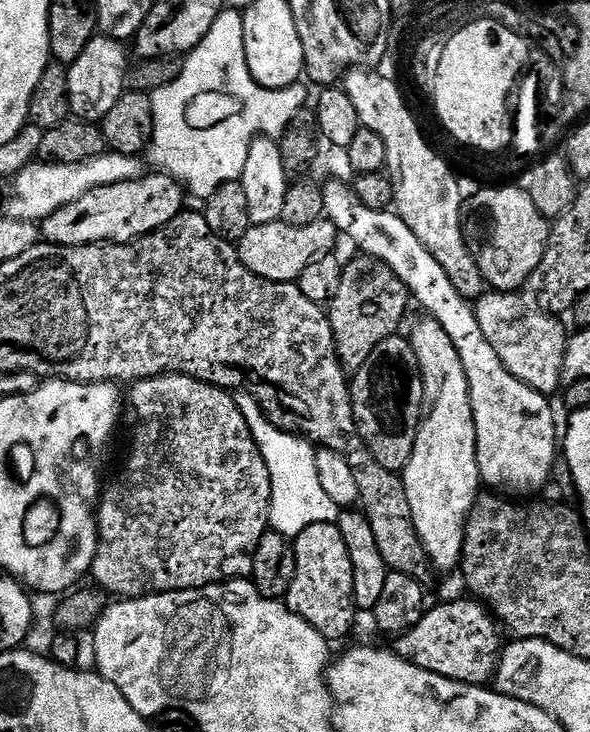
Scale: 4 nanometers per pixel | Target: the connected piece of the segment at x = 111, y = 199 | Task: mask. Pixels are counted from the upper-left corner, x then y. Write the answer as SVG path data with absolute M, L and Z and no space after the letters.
M146 174L138 180L90 190L90 194L78 198L78 202L70 202L70 206L59 208L39 221L41 237L47 243L58 244L61 248L87 244L130 244L133 240L140 240L165 228L185 211L186 189L172 176L152 175L156 176Z

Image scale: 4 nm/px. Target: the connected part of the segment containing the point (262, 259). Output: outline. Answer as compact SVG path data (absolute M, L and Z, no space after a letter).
M327 218L310 226L294 226L283 222L257 224L239 240L238 251L242 262L255 276L279 284L290 284L299 281L303 271L320 257L335 253L336 240L336 228Z

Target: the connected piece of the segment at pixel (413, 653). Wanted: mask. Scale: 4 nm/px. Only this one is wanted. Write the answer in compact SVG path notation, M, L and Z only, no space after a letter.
M467 599L452 600L437 608L429 607L422 622L418 622L418 626L414 626L395 641L396 655L442 678L457 680L463 684L487 685L495 677L496 667L500 664L501 629L496 617L481 601Z

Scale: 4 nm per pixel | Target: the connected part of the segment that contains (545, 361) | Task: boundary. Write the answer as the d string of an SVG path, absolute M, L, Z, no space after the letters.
M489 291L475 303L475 312L487 341L498 352L506 370L526 386L532 387L547 398L554 397L565 379L564 359L568 354L570 332L559 324L555 315L527 304L520 294Z

